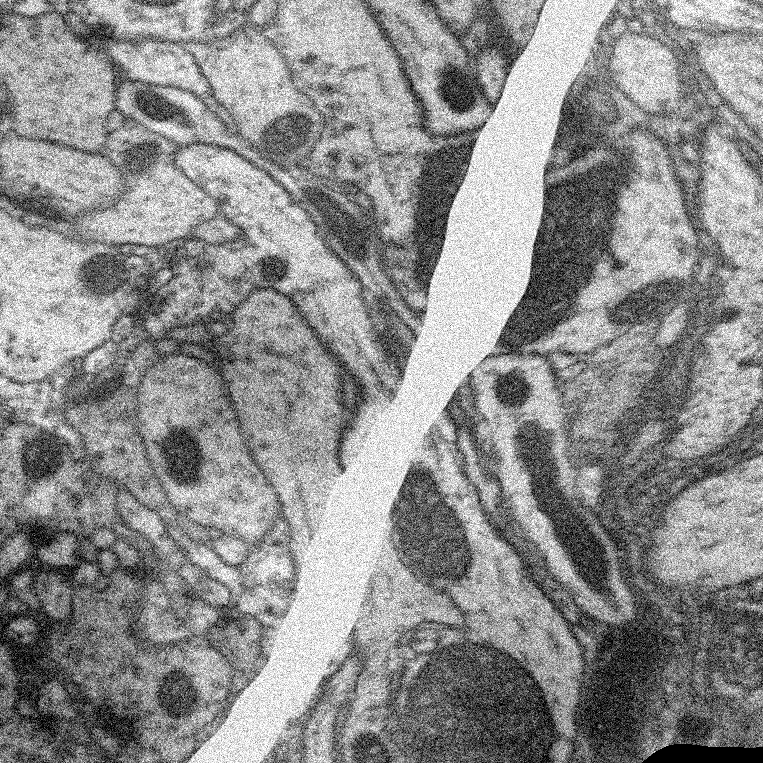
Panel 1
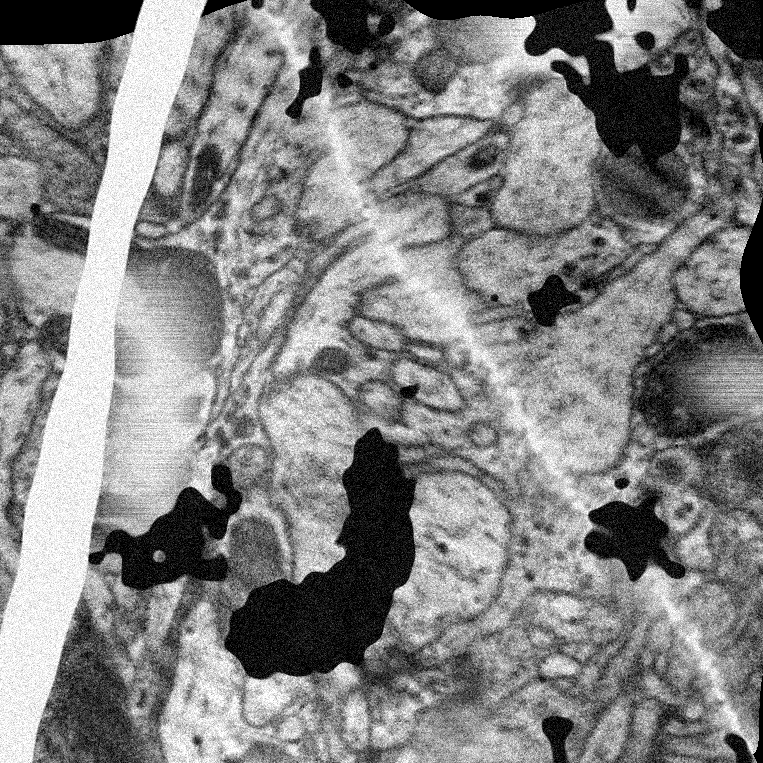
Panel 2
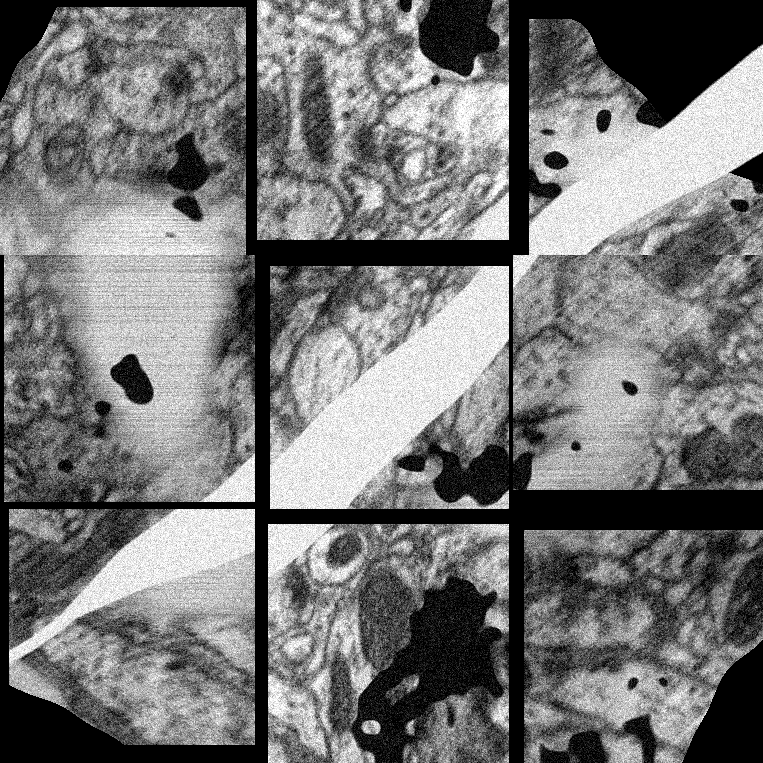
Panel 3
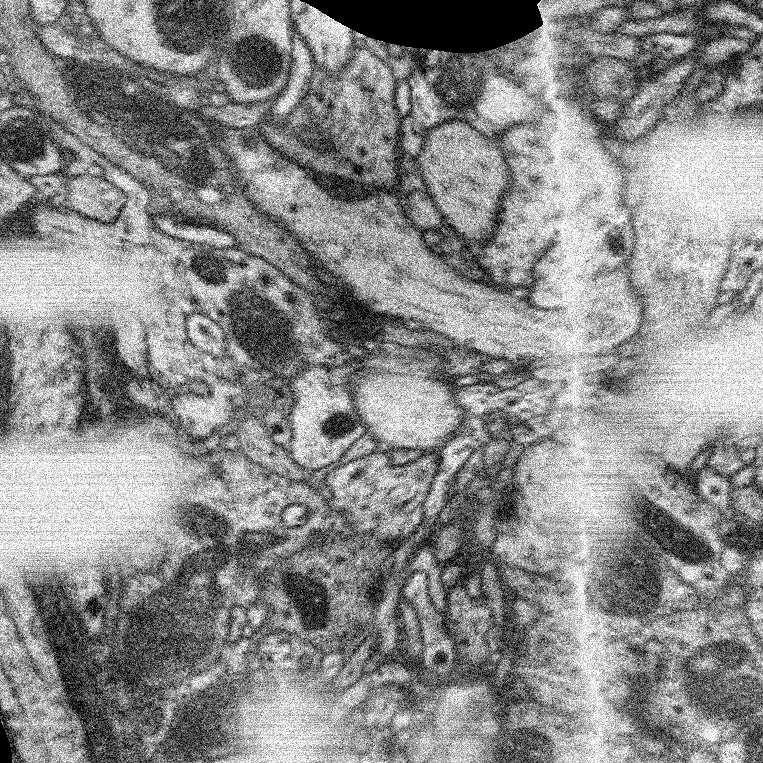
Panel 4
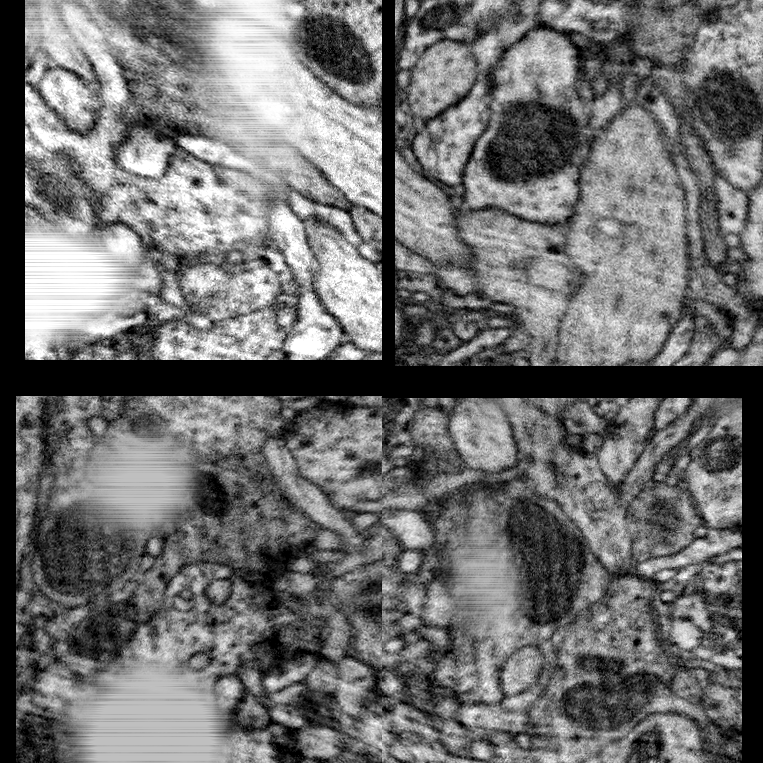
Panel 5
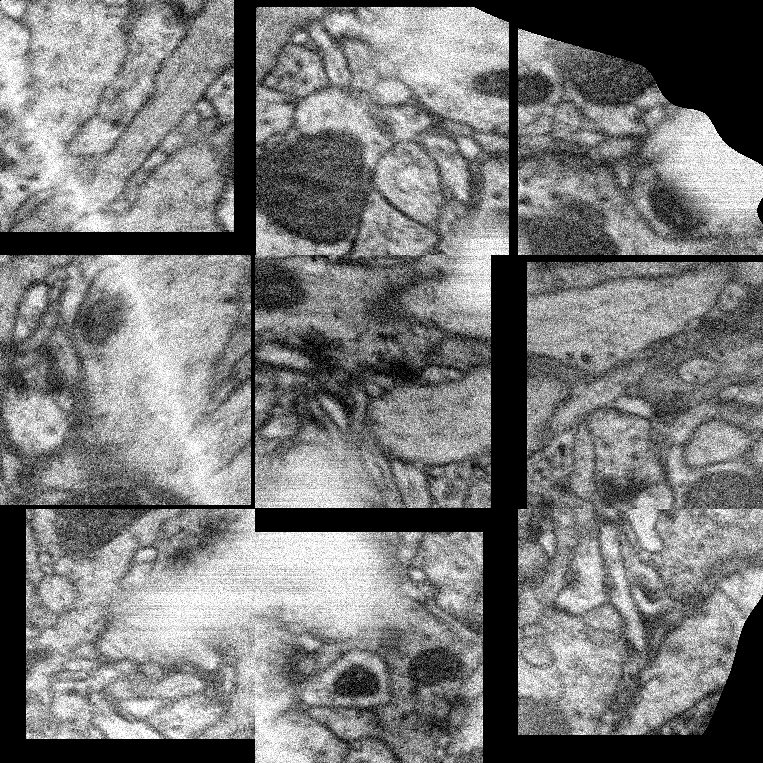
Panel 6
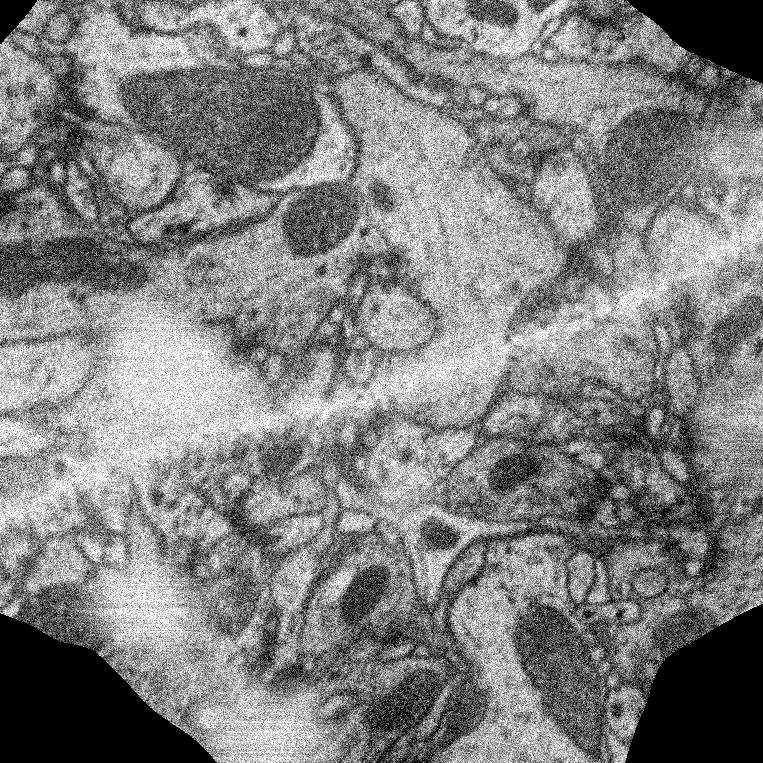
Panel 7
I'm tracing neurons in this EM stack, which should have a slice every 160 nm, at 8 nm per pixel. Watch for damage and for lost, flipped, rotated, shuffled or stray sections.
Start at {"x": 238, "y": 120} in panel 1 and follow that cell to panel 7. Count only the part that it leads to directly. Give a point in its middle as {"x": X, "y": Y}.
{"x": 138, "y": 171}

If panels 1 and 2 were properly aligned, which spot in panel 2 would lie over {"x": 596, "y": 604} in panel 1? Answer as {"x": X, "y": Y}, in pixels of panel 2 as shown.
{"x": 133, "y": 688}

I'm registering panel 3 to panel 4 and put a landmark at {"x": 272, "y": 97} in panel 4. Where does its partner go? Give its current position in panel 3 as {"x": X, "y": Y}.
{"x": 563, "y": 734}

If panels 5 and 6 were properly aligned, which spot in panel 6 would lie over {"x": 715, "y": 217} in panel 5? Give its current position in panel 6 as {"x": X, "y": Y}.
{"x": 105, "y": 187}

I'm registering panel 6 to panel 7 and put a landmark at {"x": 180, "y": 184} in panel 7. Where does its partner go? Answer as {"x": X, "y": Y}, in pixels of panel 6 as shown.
{"x": 390, "y": 210}

